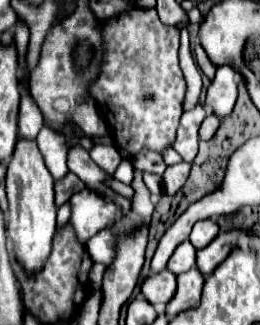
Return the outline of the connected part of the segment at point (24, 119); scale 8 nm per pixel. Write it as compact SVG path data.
M23 90L21 92L21 110L19 110L19 138L35 140L35 136L43 124L45 124L45 120L41 116L41 110L37 108L37 104L31 102L27 92Z

